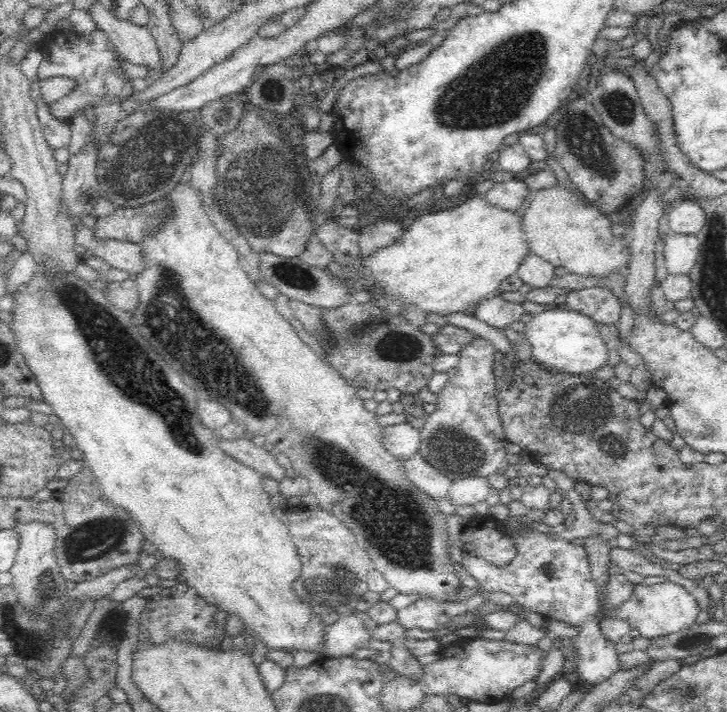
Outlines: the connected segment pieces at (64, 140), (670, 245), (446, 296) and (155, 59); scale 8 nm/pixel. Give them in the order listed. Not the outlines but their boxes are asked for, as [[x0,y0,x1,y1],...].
[[36,98,71,151],[663,231,700,274],[363,192,530,316],[89,2,166,85]]

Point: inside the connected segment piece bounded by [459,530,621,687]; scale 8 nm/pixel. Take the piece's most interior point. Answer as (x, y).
(554, 578)

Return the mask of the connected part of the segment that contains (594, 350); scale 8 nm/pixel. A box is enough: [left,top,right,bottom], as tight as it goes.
[525,310,608,374]

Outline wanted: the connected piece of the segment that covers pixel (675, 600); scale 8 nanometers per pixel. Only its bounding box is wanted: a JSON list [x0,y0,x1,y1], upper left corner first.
[617,580,699,637]

